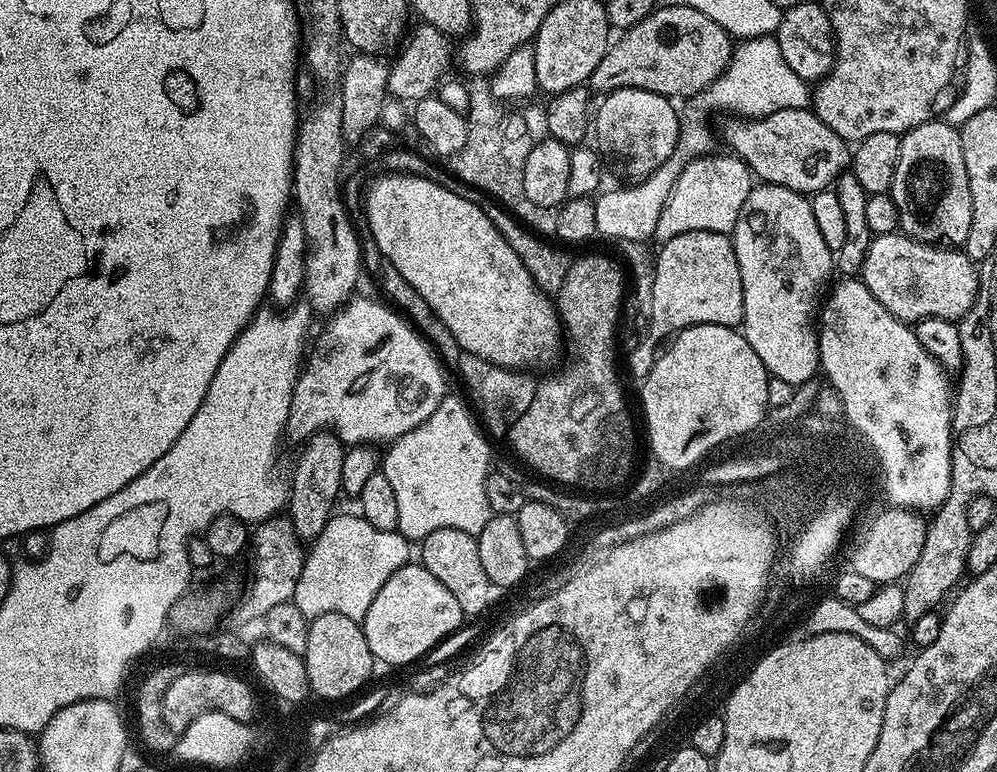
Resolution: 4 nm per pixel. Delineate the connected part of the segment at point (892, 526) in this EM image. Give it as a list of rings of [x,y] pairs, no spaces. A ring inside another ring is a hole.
[[[885,507],[885,512],[880,512],[868,524],[868,529],[864,532],[864,537],[860,540],[860,545],[852,552],[851,571],[862,574],[865,578],[870,578],[877,586],[894,584],[903,581],[907,577],[908,571],[918,562],[918,554],[922,554],[922,542],[926,542],[926,530],[928,525],[925,517],[915,510],[906,508]]]

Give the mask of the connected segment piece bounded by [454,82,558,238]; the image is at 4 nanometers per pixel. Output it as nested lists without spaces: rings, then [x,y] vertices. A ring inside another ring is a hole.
[[[484,82],[477,84],[480,85],[471,89],[468,140],[454,156],[454,175],[470,187],[486,193],[496,203],[503,204],[525,228],[531,228],[545,238],[555,237],[557,209],[534,206],[534,202],[526,198],[526,186],[522,186],[522,170],[526,170],[526,158],[530,158],[534,143],[527,118],[520,112],[503,112],[500,109],[503,107],[492,97],[491,87]]]

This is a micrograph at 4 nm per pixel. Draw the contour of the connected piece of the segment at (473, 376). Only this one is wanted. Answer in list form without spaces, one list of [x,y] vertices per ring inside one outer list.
[[[460,352],[457,355],[456,368],[460,371],[460,380],[464,383],[464,388],[468,391],[467,399],[482,425],[483,431],[489,437],[507,437],[508,428],[526,414],[526,409],[530,407],[530,402],[534,402],[534,394],[538,383],[535,375],[524,370],[515,368],[503,368],[494,362],[486,362],[469,352]]]

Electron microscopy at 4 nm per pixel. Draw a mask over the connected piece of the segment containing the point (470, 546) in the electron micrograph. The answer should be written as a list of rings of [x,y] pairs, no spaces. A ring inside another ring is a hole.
[[[442,527],[428,534],[418,546],[418,560],[423,567],[441,582],[446,590],[453,594],[462,607],[465,617],[472,618],[488,610],[492,585],[486,578],[486,572],[479,561],[478,546],[475,537],[465,531],[456,530],[454,527]]]

